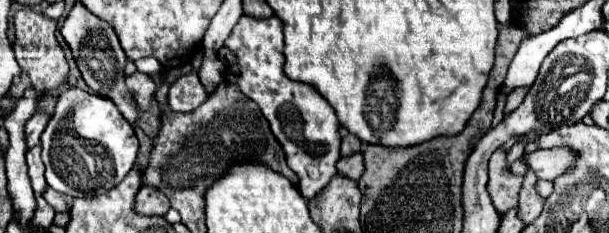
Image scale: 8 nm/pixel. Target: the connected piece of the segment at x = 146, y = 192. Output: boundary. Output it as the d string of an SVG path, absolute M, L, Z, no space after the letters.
M143 186L137 194L137 208L143 212L143 214L159 214L159 216L165 216L167 210L171 208L167 196L153 188L153 186Z

